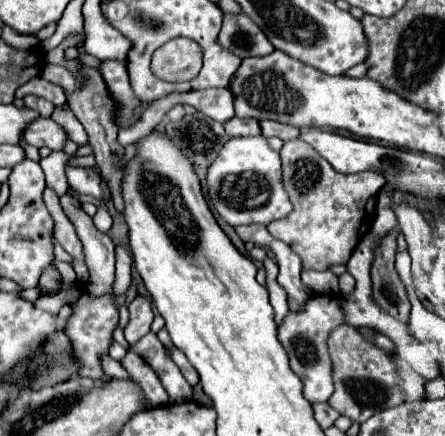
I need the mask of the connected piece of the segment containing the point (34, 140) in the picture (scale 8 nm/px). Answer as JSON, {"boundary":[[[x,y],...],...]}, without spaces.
{"boundary":[[[36,119],[22,131],[22,143],[34,147],[48,147],[52,151],[62,151],[66,135],[58,123],[52,119]]]}

